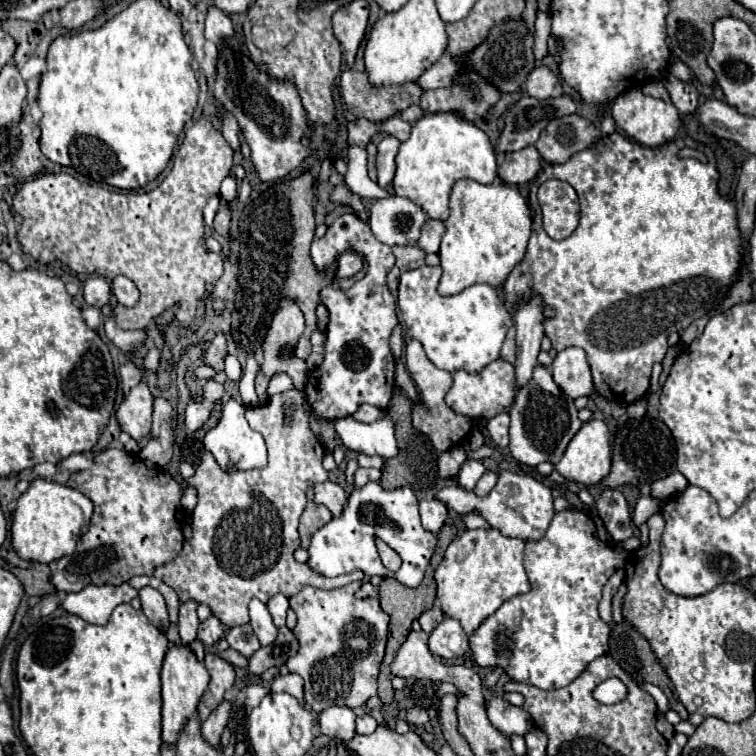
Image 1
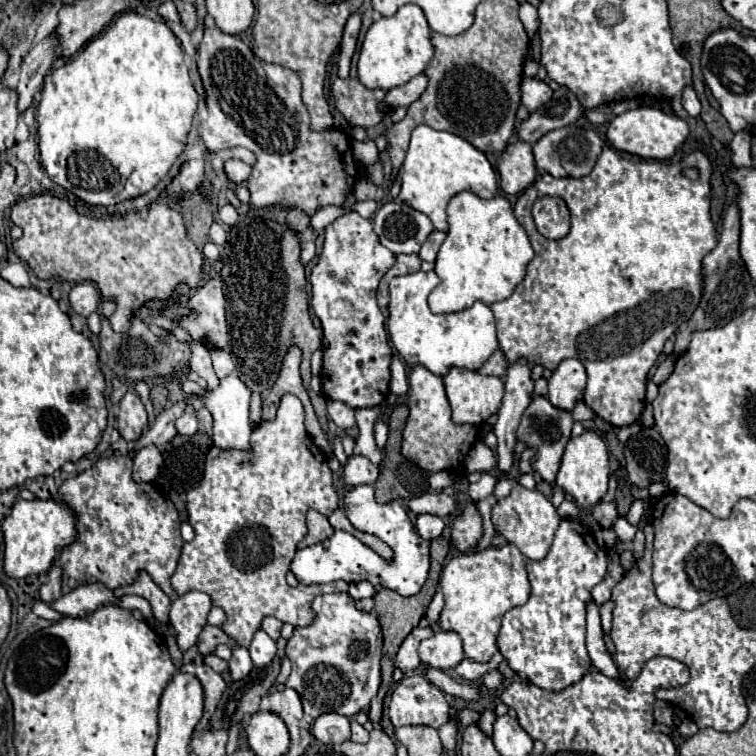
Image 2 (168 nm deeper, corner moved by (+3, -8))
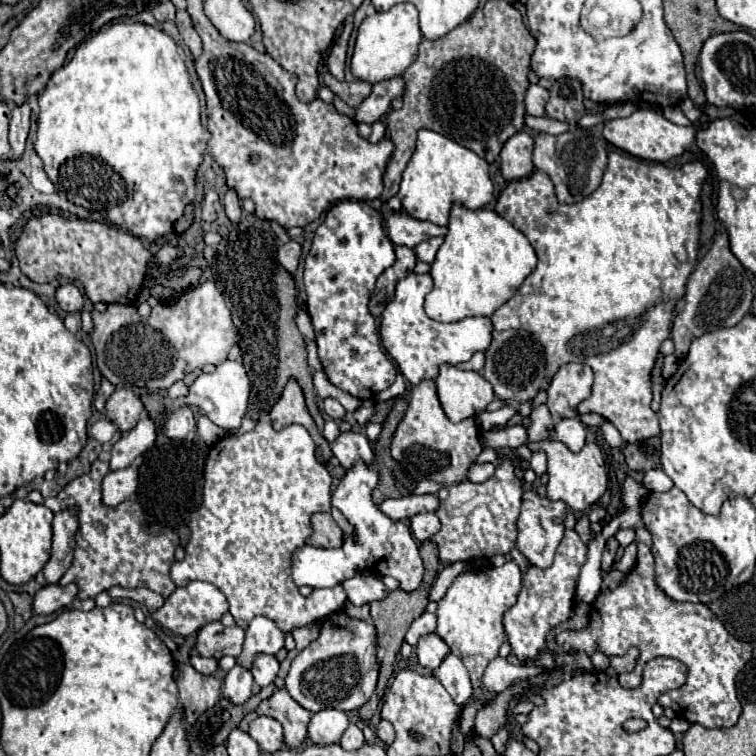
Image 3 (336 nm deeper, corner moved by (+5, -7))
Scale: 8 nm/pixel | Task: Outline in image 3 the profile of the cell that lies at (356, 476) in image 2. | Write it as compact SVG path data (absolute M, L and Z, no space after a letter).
M357 432L339 434L339 438L331 444L331 450L345 470L355 466L355 462L359 462L359 458L363 458L363 462L367 462L367 466L373 466L373 450L369 446L367 436L363 436L363 434L357 434Z

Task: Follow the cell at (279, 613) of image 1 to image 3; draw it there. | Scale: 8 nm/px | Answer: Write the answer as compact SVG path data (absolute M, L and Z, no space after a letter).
M253 618L253 622L249 624L247 632L245 632L245 644L243 644L243 652L237 658L245 668L251 668L253 656L257 652L265 652L265 654L277 654L283 648L283 638L285 634L275 626L275 622L271 622L269 618Z

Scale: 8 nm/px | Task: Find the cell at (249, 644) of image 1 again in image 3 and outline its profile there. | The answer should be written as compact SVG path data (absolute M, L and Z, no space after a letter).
M239 662L227 672L223 680L223 694L235 704L243 704L253 694L253 676L251 670L239 666Z

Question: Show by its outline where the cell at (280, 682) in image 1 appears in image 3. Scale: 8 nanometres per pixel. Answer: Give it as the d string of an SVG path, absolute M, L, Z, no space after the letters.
M275 688L271 698L259 704L259 712L275 718L285 730L285 744L289 748L299 748L307 738L307 726L311 720L311 712L297 704L285 688Z

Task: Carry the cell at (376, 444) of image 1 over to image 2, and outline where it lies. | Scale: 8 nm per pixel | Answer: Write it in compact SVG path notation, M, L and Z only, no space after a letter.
M379 417L377 423L375 423L375 441L377 441L379 449L385 449L387 433L389 433L389 425L387 425L387 421L383 417Z

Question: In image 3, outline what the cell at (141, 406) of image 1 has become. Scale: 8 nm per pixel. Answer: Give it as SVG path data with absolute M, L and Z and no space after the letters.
M117 388L107 404L105 404L105 412L107 418L121 430L121 432L129 432L135 428L135 424L139 422L141 414L145 412L143 402L127 388Z

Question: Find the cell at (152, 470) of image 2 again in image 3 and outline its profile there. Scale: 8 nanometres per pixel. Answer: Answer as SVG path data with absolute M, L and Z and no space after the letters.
M129 466L129 468L107 474L103 480L103 504L117 506L137 490L137 484L139 484L137 466Z

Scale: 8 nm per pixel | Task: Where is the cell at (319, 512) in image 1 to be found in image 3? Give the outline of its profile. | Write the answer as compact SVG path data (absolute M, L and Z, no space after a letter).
M317 512L311 516L311 536L307 538L309 546L321 546L321 548L337 548L343 542L343 532L337 526L337 522L327 512Z

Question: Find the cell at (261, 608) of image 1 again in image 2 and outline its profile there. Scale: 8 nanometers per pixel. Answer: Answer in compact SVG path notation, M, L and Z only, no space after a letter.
M257 631L255 637L253 637L253 643L249 647L249 653L251 653L251 659L253 659L253 665L255 667L269 667L275 659L275 653L277 653L277 647L275 647L275 641L269 639L269 635L265 635L265 631Z

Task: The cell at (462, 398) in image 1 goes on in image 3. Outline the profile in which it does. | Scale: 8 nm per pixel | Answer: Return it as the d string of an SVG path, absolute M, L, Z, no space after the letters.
M451 364L439 368L435 384L441 406L451 422L477 416L495 398L491 384L479 372L463 372Z

